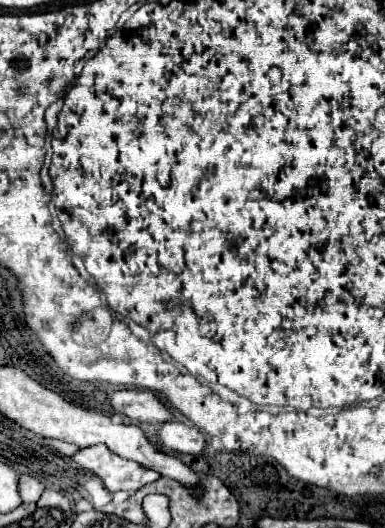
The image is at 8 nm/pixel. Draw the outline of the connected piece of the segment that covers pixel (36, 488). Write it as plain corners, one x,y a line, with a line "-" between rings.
20,476
18,480
18,490
20,490
20,498
24,504
30,504
30,502
36,502
40,498
40,494
44,492
44,486
36,480
36,478
30,478
30,476

